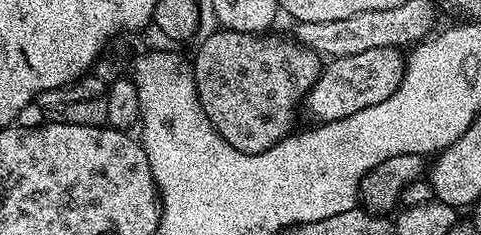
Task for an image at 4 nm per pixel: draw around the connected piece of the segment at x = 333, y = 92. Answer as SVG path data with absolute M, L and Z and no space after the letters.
M381 48L377 50L365 50L361 54L349 54L348 56L336 56L334 59L330 61L331 64L322 69L320 71L319 77L317 78L317 82L311 88L311 93L307 95L307 99L305 101L305 108L308 108L309 111L312 112L313 115L316 116L316 121L319 122L330 122L333 120L340 120L341 118L349 118L349 114L357 114L357 110L365 110L369 106L377 106L377 102L385 102L385 98L389 98L393 93L397 90L397 86L401 86L401 82L403 81L403 74L405 71L405 56L400 49L397 48Z

